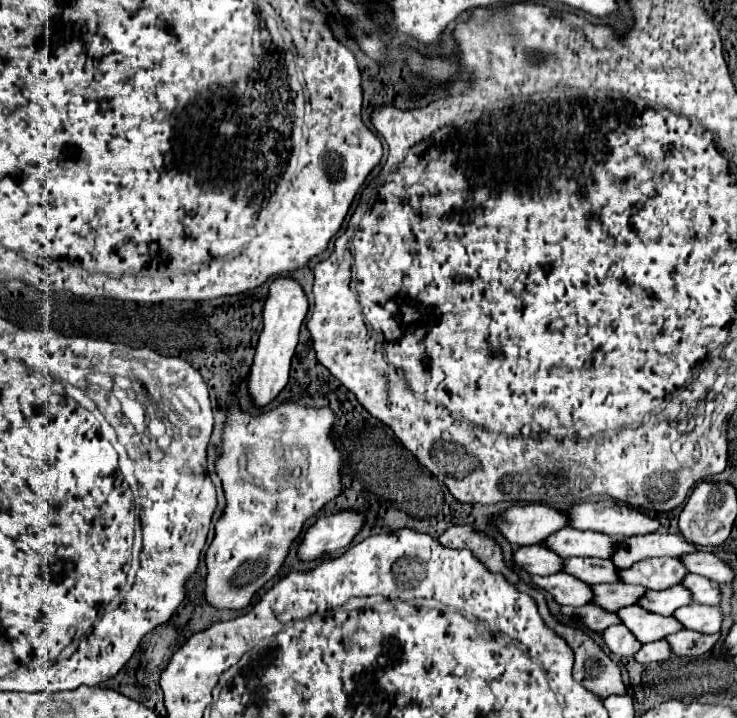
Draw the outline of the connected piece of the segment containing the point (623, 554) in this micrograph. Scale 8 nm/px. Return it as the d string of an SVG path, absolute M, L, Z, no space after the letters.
M653 532L645 536L633 536L623 540L623 548L613 554L613 564L617 568L631 568L635 562L651 556L685 556L697 552L695 544L683 540L683 536Z

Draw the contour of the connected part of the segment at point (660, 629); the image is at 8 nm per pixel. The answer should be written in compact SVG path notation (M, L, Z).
M637 604L621 608L617 614L621 616L623 624L627 628L631 628L635 638L641 640L641 642L663 640L665 636L683 630L679 620L675 620L673 616L665 618L665 616L659 616L659 614L651 614L645 608L639 608Z

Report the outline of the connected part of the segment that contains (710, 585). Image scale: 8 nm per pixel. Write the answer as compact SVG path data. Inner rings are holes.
M689 574L689 576L685 576L683 586L693 592L693 602L695 604L719 606L719 602L721 602L721 590L719 590L719 586L715 582L711 582L711 580L707 580L705 576Z

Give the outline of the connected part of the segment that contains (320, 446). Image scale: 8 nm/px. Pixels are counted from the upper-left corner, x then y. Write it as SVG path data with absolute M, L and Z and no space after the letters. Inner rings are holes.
M237 386L231 390L231 406L227 410L223 440L215 458L215 472L221 478L225 492L225 510L215 524L215 538L207 550L209 572L205 578L205 598L209 604L217 608L245 608L255 592L279 574L291 544L301 534L303 524L341 494L341 468L345 458L331 436L333 426L335 412L329 406L301 406L287 400L271 412L249 414L239 406Z

